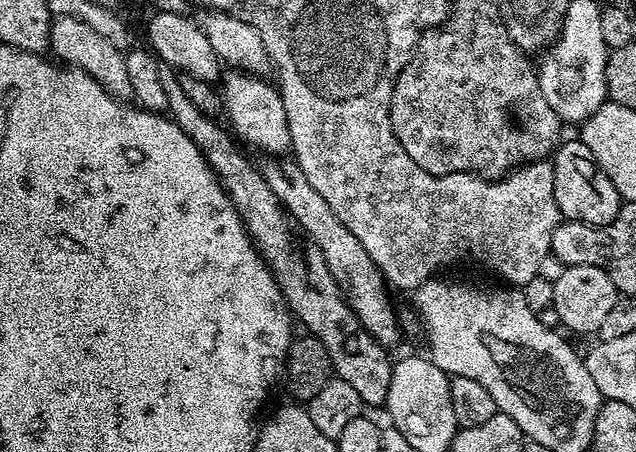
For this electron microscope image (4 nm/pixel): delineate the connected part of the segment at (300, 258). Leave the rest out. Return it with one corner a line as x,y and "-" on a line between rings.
161,65
158,71
159,81
162,82
169,102
168,118
177,123
179,129
191,137
191,141
195,141
199,153
203,153
207,165
217,175
217,182
229,194
229,200
239,213
257,254
273,270
290,316
298,324
301,322
308,334
323,341
323,349
327,349
331,357
334,376
347,381
347,385
359,393
366,408
384,408
387,389
391,389
394,360
389,359
390,352
387,348
375,341
375,337
363,329
359,317
355,317
335,277
331,277
331,269
327,269
323,249
319,249
319,245
311,241
308,233
293,221
293,216
286,211
279,197
271,193
271,185
263,181
256,162
252,158
249,160
240,151
242,148
238,142
227,131
227,134
220,131
210,116
203,114
187,99
187,94
183,93
182,86
179,85
178,72
168,65

